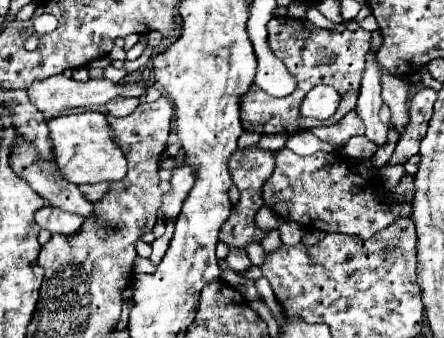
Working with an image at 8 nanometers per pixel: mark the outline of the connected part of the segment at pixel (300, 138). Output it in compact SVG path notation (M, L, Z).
M300 131L291 135L285 147L292 150L294 153L307 156L319 150L321 140L315 137L310 131Z

